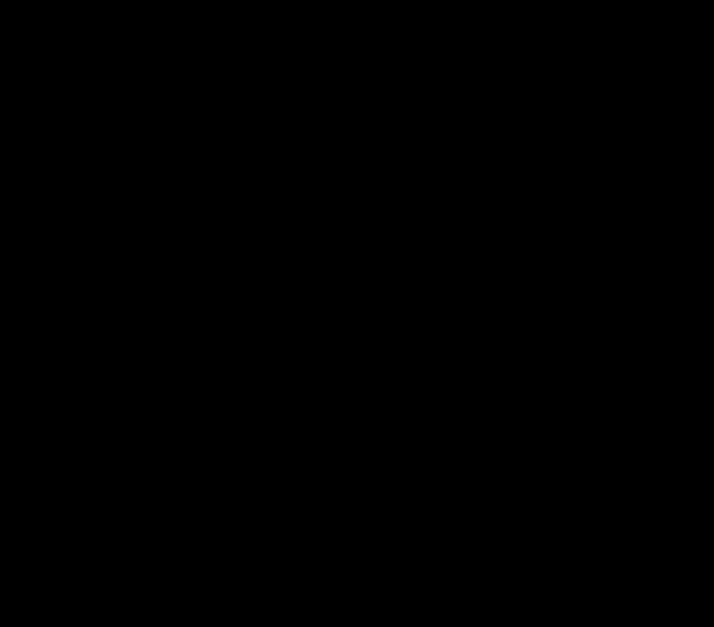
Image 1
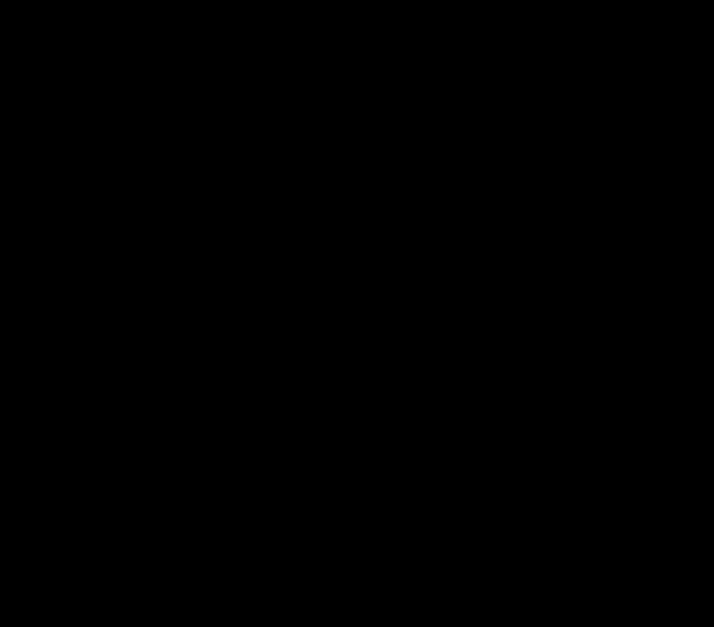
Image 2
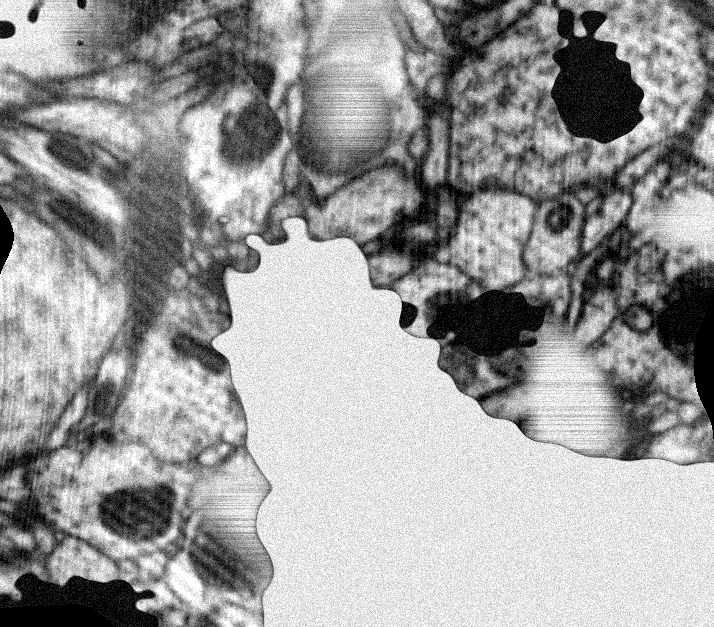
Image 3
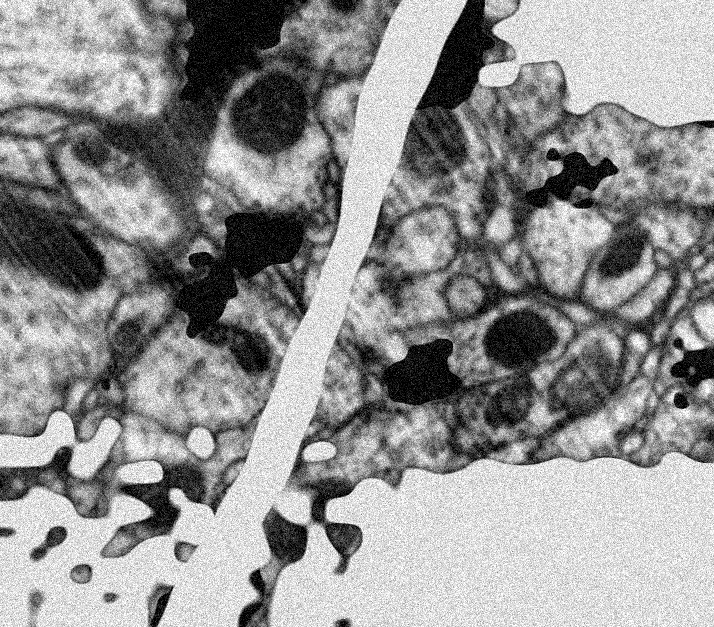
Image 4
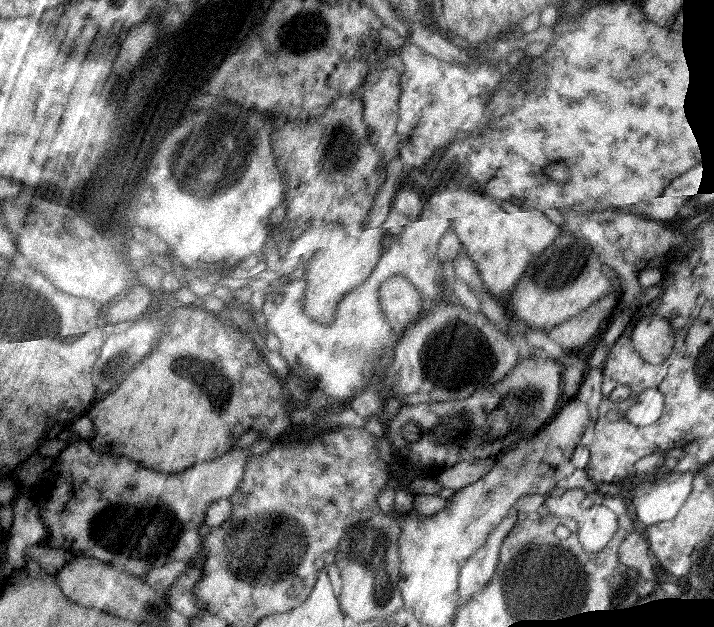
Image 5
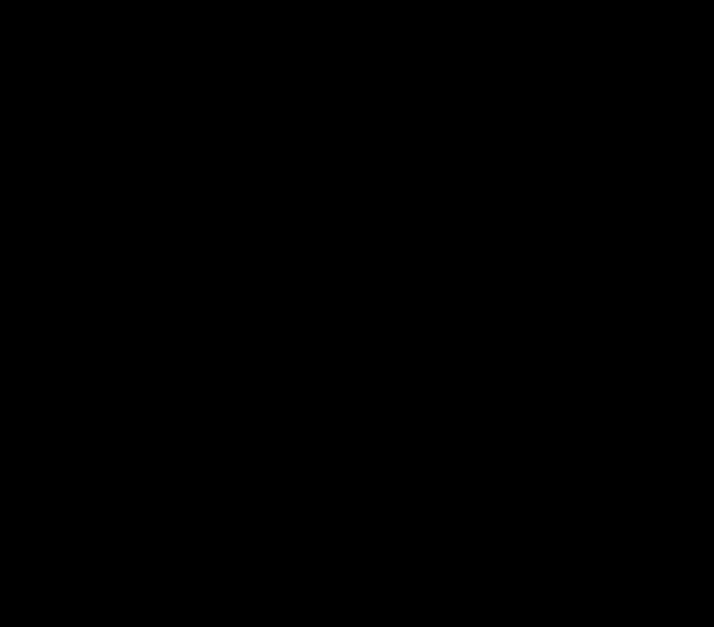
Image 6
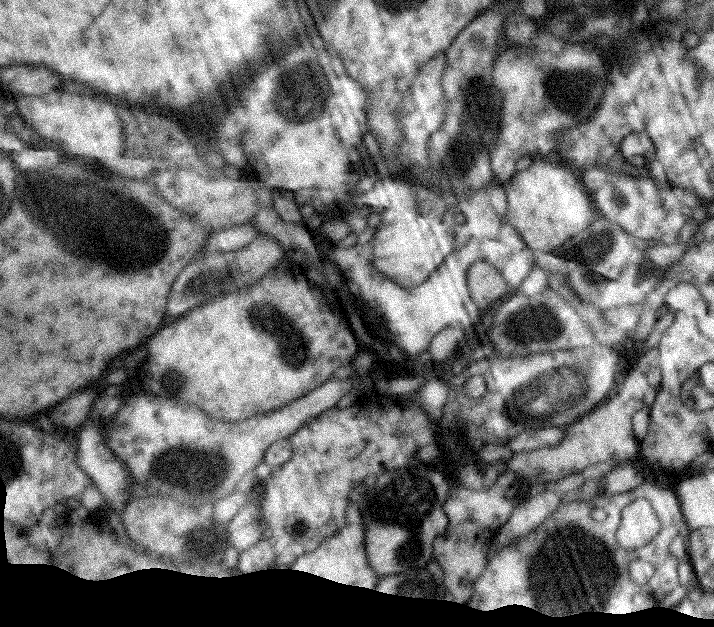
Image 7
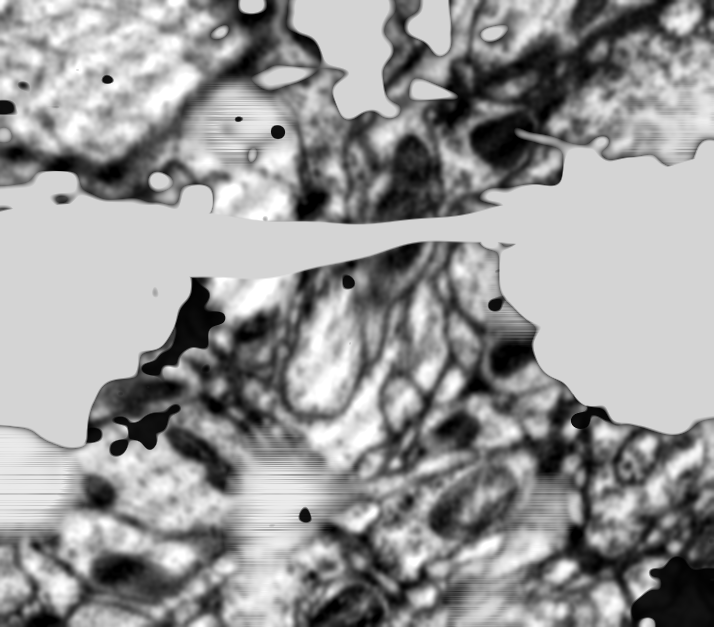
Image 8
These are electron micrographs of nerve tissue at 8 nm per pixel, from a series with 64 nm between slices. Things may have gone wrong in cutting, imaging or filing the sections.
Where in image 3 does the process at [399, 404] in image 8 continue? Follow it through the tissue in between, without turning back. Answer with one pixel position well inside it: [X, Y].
[382, 268]

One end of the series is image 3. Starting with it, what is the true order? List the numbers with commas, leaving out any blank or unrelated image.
3, 4, 5, 7, 8

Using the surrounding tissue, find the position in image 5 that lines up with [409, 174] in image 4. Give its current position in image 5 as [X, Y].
[313, 189]

